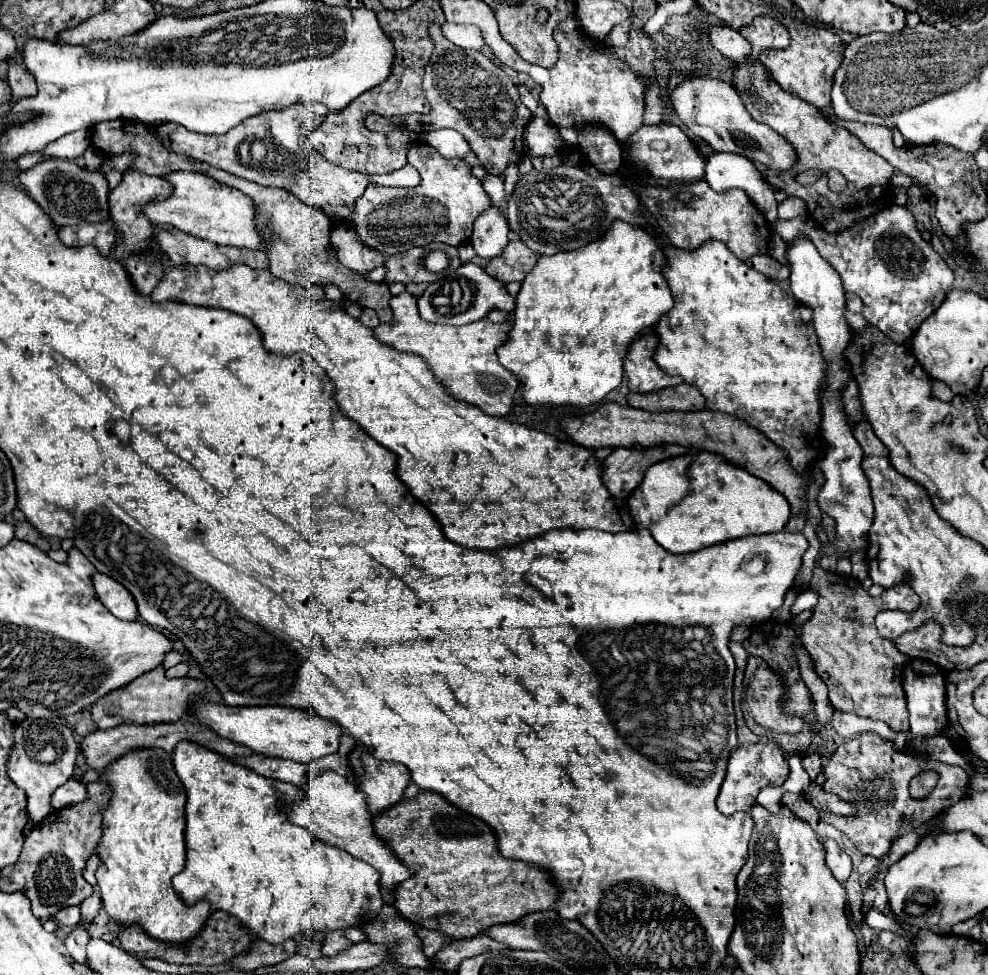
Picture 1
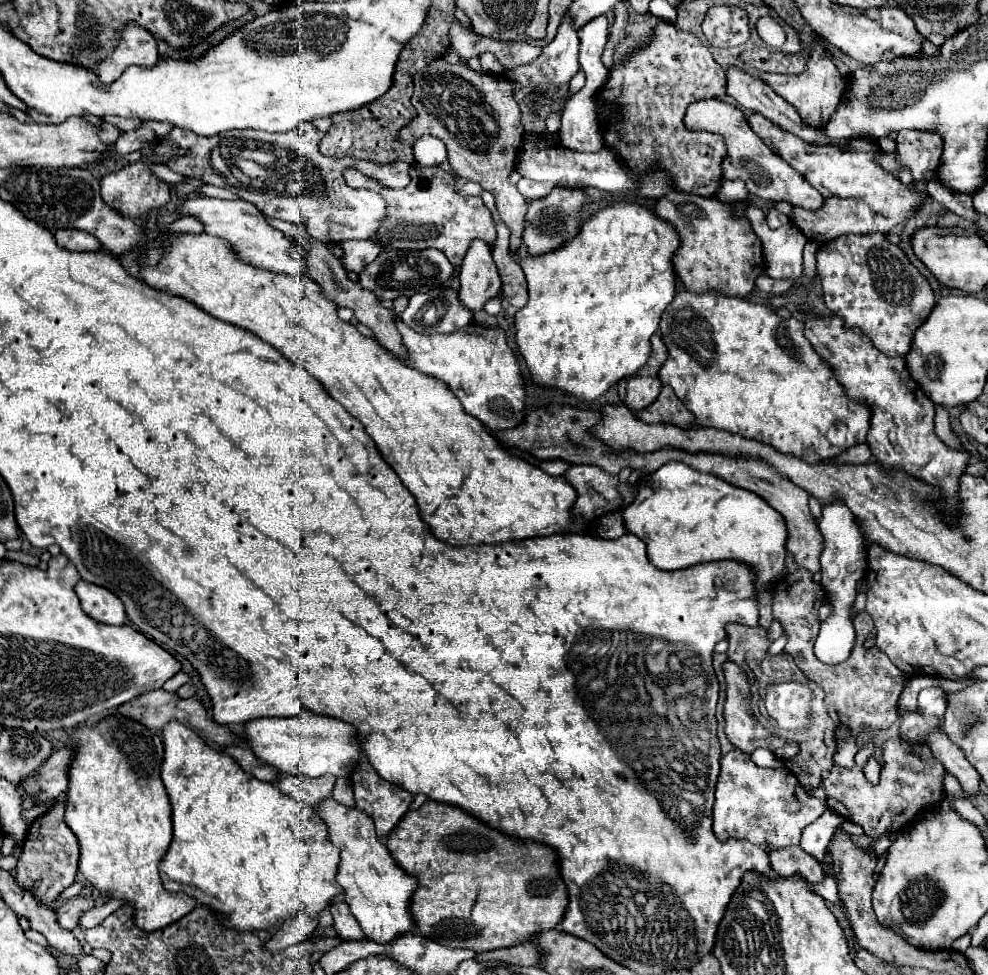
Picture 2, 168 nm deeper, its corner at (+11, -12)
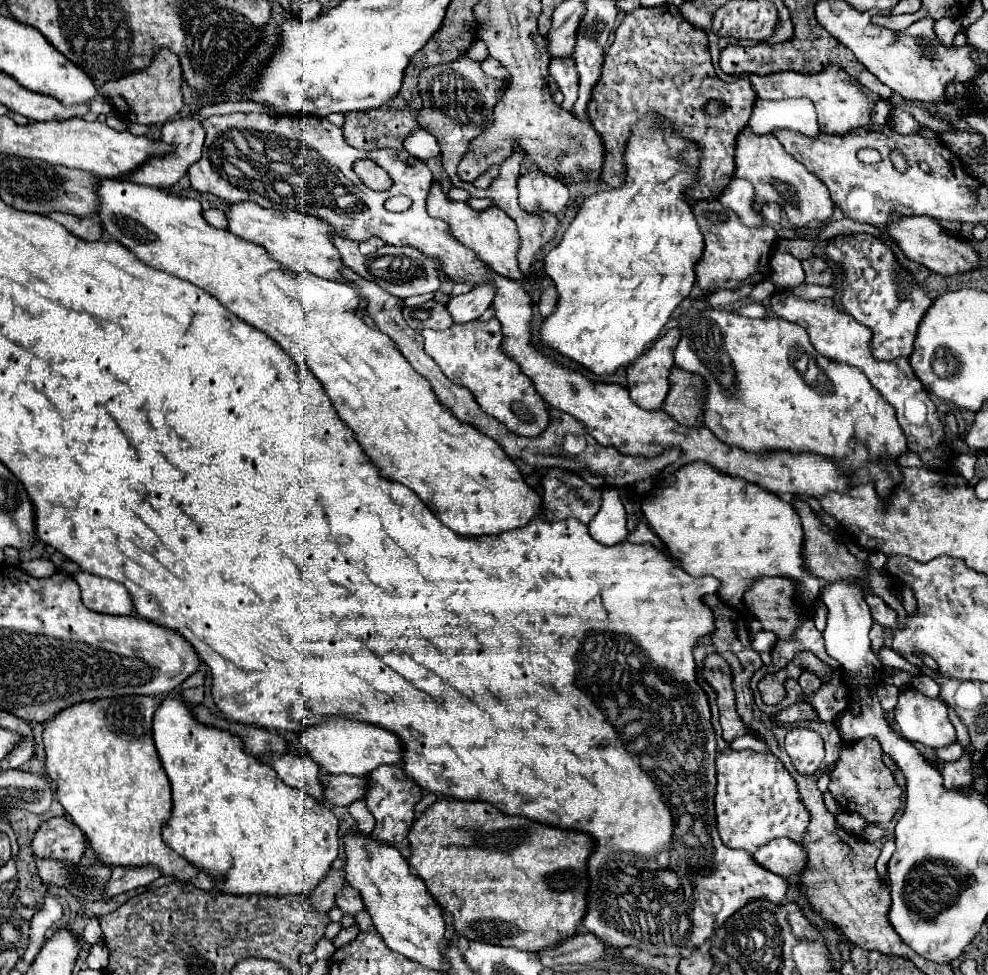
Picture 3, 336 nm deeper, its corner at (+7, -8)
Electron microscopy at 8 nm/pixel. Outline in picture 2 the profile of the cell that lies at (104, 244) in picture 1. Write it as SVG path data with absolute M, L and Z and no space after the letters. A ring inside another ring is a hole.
M58 229L56 241L68 251L98 251L102 247L94 235L76 229Z

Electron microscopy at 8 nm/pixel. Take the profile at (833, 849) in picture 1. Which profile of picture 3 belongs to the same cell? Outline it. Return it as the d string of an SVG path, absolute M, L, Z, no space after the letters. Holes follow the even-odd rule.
M790 839L770 841L770 845L764 845L754 853L754 859L782 877L800 877L808 865L808 853L800 843Z

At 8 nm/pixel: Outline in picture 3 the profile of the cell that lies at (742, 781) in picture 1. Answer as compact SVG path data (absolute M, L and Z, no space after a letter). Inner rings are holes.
M726 749L718 755L718 787L716 787L716 827L722 841L732 849L748 849L754 853L762 845L778 837L802 841L810 823L810 813L798 797L798 785L790 771L772 753L754 753L750 749Z

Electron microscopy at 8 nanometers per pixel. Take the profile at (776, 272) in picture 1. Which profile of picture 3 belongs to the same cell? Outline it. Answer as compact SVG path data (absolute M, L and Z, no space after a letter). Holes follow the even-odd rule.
M810 257L806 261L802 261L806 279L804 283L814 283L814 285L830 285L832 283L832 273L830 273L830 265L824 259L818 257Z

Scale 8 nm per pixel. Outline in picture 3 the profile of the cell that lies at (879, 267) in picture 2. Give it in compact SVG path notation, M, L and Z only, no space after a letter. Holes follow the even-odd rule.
M868 233L838 235L830 239L824 255L840 273L842 307L862 325L868 325L872 335L872 353L882 361L908 357L914 347L918 323L932 305L932 299L916 283L914 275L896 259L894 251L880 239Z

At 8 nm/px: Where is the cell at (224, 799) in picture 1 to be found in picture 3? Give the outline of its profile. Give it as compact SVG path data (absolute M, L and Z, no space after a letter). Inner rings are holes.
M166 697L154 713L154 743L172 785L172 815L164 825L164 843L186 857L190 865L214 879L214 891L228 895L302 895L314 891L338 857L338 819L308 793L284 785L276 771L244 753L242 741L228 731L206 727L194 719L188 705Z

